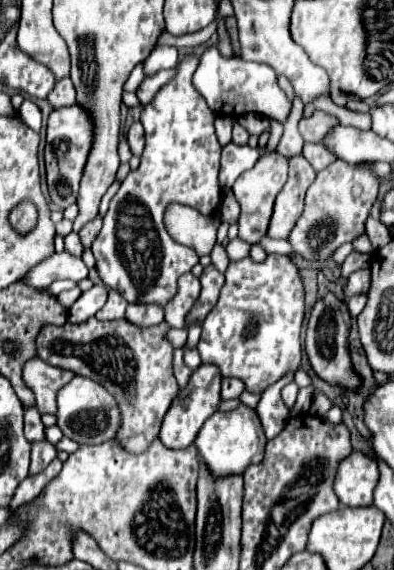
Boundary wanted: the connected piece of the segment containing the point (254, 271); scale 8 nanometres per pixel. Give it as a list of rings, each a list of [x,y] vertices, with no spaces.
[[[269,254],[263,262],[253,262],[249,256],[231,262],[225,272],[219,302],[203,322],[203,332],[197,350],[205,364],[219,366],[227,378],[241,378],[249,392],[261,394],[267,386],[275,384],[289,370],[297,370],[301,362],[301,326],[305,316],[305,292],[297,266],[287,256]]]

